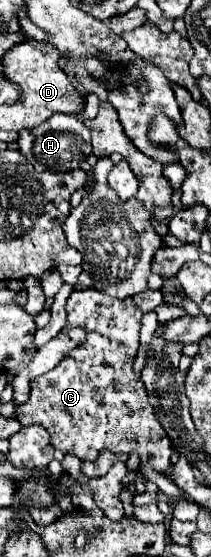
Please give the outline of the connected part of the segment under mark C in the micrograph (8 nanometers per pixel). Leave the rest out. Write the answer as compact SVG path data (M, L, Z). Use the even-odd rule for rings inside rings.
M85 289L75 291L67 299L67 329L75 327L75 323L81 323L87 327L87 339L69 353L53 371L35 377L31 381L31 393L29 399L23 405L17 405L17 419L21 427L29 427L33 423L43 425L51 435L51 445L55 449L61 449L63 453L71 453L79 457L81 461L95 463L101 451L111 453L137 453L141 457L143 465L153 467L157 473L167 475L171 471L171 455L173 445L163 427L159 425L155 411L149 403L147 389L143 381L133 373L133 359L139 349L139 329L141 329L141 311L133 305L129 299L117 299L109 297L103 291L97 289Z

